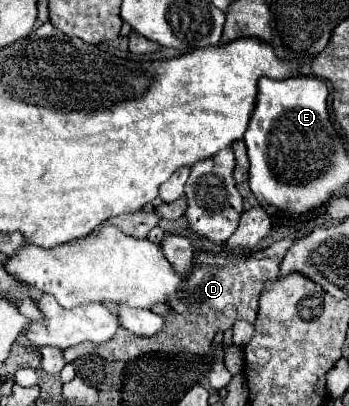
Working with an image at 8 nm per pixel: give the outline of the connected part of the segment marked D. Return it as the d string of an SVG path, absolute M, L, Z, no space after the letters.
M294 236L274 242L270 248L266 248L262 252L252 252L250 256L246 256L242 260L228 260L228 258L220 258L220 256L198 254L196 268L192 270L192 276L188 278L186 296L182 300L172 302L172 308L176 312L172 316L164 318L166 328L160 334L156 334L152 338L138 338L132 332L126 332L120 328L116 332L116 336L106 344L80 344L80 346L64 350L62 354L64 354L66 362L88 356L92 352L106 360L118 360L118 362L136 360L146 352L192 352L198 356L212 358L212 366L210 366L206 378L214 390L220 390L222 386L226 386L230 382L232 374L228 372L228 368L224 364L224 348L212 344L214 334L218 330L232 328L236 316L246 318L248 322L256 320L258 296L268 280L278 278L278 266L292 242L294 242Z

